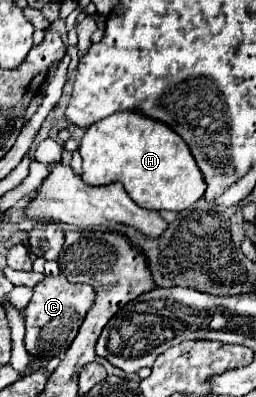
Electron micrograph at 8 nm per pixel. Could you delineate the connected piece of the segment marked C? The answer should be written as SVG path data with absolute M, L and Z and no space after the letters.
M63 274L45 276L33 288L33 296L23 310L27 354L41 356L41 358L55 358L65 354L69 342L75 338L85 318L85 312L93 304L93 298L95 298L95 290L87 284L71 284L63 278Z

